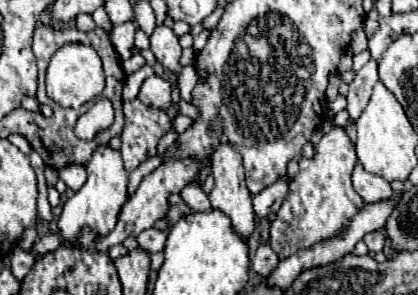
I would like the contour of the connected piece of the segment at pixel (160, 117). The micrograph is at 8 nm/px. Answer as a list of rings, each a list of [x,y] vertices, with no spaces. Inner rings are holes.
[[[138,98],[124,102],[124,130],[122,130],[122,158],[124,158],[124,166],[126,170],[134,170],[140,162],[144,162],[148,156],[156,154],[156,144],[158,140],[170,130],[170,118],[164,110],[156,110],[150,106],[144,106]]]

